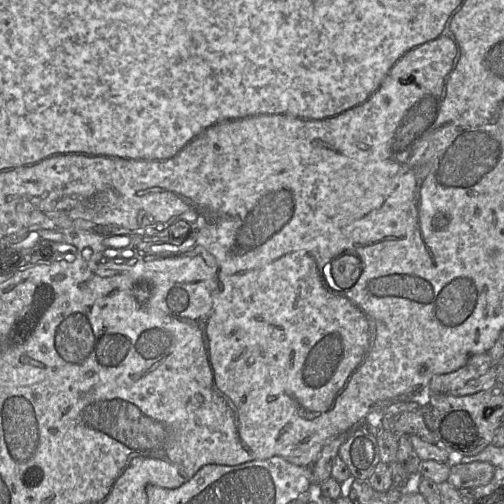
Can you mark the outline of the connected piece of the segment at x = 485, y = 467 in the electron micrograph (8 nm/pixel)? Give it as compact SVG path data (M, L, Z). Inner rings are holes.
M470 462L450 466L447 482L456 489L476 488L485 486L492 480L494 466L489 462Z

